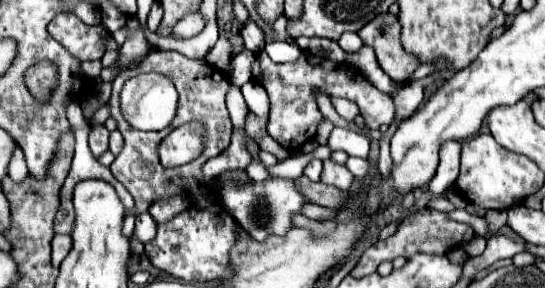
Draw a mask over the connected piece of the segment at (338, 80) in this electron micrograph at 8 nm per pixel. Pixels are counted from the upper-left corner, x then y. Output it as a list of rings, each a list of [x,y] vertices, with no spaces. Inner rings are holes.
[[[265,51],[259,53],[257,61],[253,63],[253,77],[257,77],[257,83],[265,87],[269,99],[271,99],[271,111],[267,123],[269,135],[281,143],[289,152],[298,152],[301,146],[315,138],[318,125],[323,121],[323,115],[319,111],[315,91],[325,93],[327,97],[345,97],[359,105],[361,115],[365,119],[365,125],[369,129],[379,129],[381,125],[391,125],[395,119],[395,105],[393,97],[387,93],[381,93],[377,87],[373,87],[357,69],[351,71],[345,63],[335,63],[327,57],[311,55],[307,51],[301,53],[301,57],[293,63],[271,63],[269,55]],[[291,65],[299,65],[299,69],[291,69]]]

